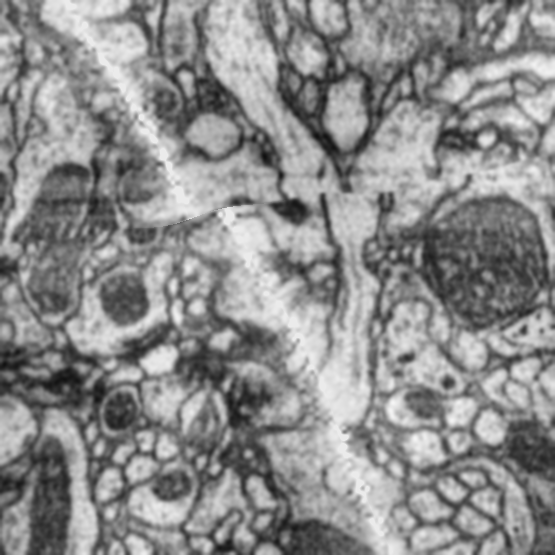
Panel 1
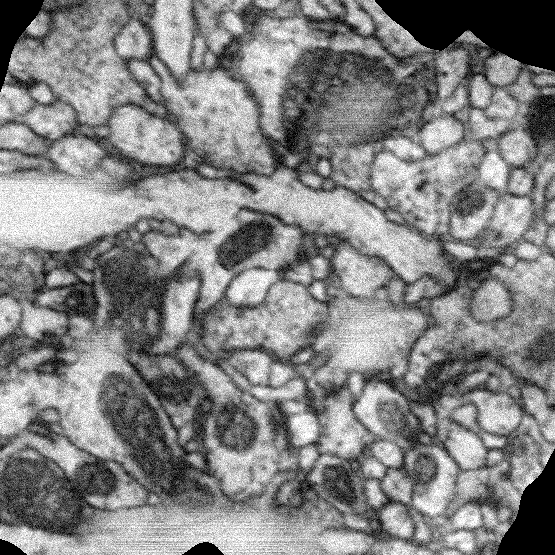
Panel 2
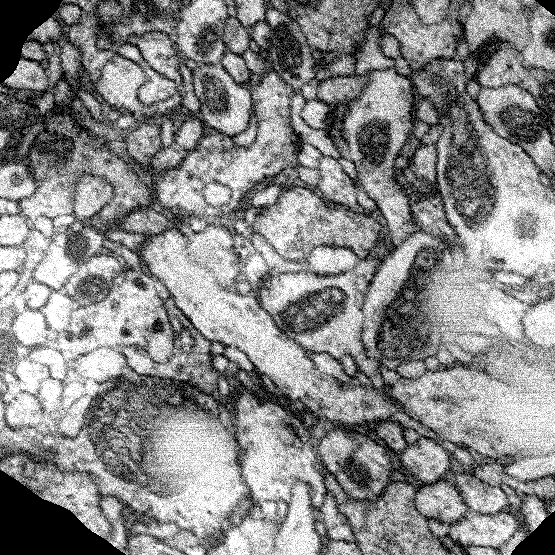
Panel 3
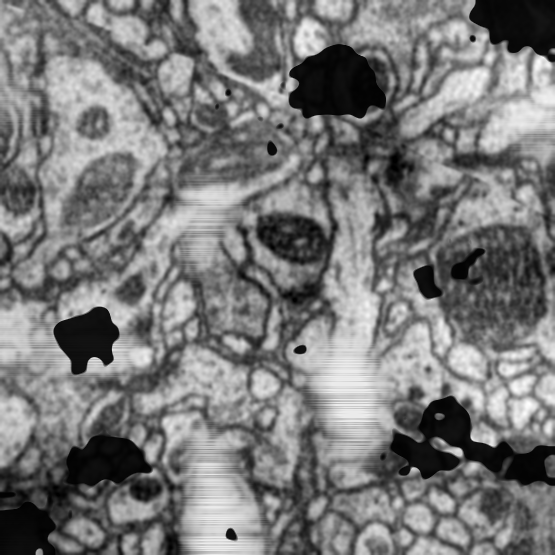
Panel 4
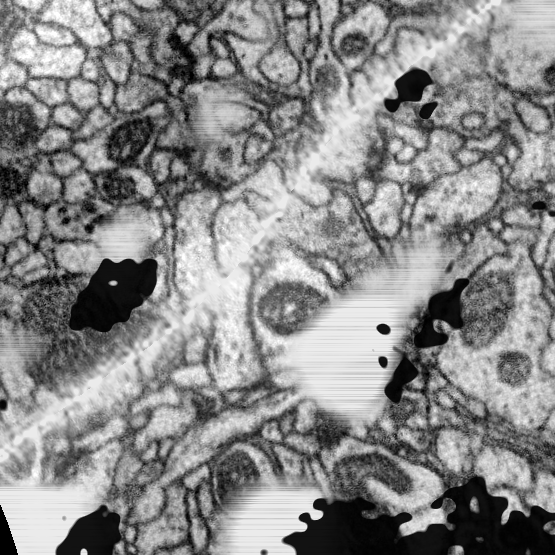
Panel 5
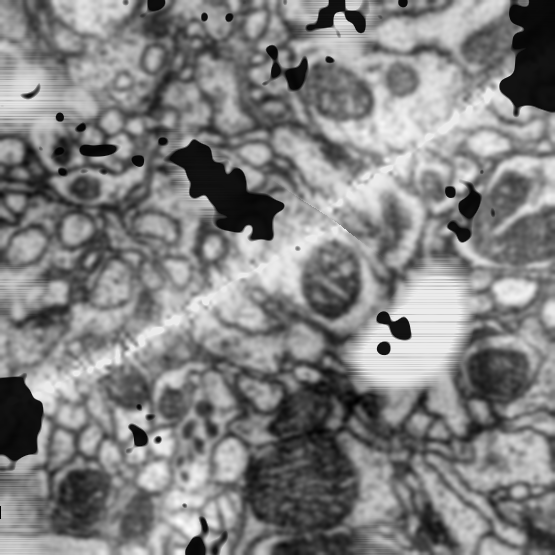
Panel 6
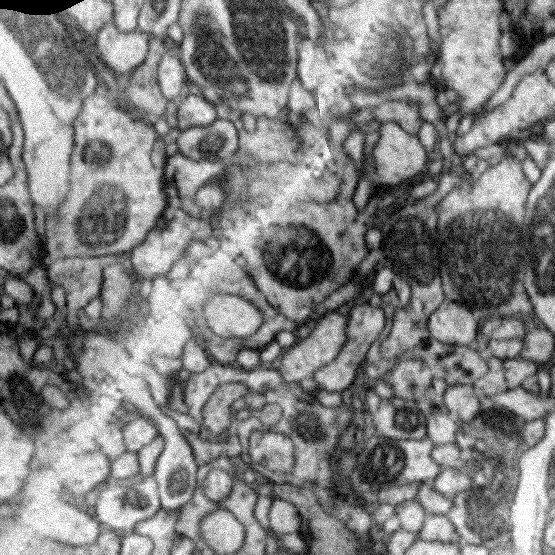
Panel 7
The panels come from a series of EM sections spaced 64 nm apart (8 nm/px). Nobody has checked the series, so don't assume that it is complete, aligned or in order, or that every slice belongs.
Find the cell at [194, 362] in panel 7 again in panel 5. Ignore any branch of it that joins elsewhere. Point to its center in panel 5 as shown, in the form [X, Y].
[364, 185]

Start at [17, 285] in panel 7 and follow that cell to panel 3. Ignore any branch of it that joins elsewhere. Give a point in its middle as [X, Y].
[425, 111]

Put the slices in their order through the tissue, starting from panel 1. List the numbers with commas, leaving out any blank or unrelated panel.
1, 2, 3, 4, 5, 6, 7

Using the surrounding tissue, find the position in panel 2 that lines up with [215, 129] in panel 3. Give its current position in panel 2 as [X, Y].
[392, 391]

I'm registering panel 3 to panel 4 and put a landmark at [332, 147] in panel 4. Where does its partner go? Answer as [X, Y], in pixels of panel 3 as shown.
[355, 395]

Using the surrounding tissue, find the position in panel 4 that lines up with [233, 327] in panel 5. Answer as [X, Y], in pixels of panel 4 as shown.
[355, 240]

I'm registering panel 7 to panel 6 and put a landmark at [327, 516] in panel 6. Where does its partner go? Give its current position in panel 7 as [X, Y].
[516, 234]

